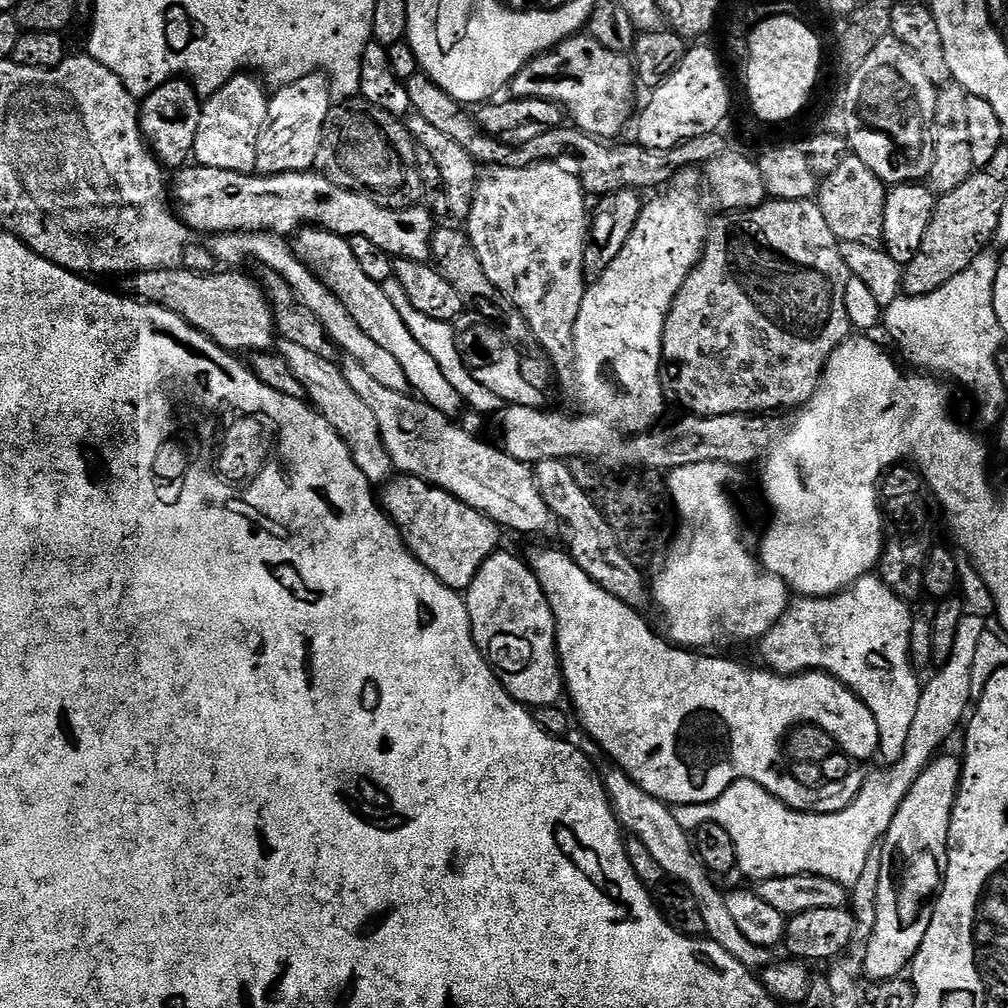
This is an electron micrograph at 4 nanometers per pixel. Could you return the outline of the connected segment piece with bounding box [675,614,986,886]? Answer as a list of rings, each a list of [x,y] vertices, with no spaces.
[[[965,614],[961,618],[950,660],[945,665],[937,667],[932,672],[933,676],[921,687],[918,710],[914,713],[914,722],[910,726],[910,738],[906,738],[906,750],[902,758],[897,764],[884,770],[888,772],[876,772],[872,777],[869,775],[864,785],[860,787],[860,793],[854,798],[854,802],[850,802],[850,806],[846,806],[846,810],[838,814],[822,814],[821,816],[809,812],[795,812],[782,802],[778,802],[778,798],[762,790],[762,786],[749,780],[736,780],[711,804],[679,805],[675,809],[678,822],[683,828],[689,830],[702,826],[706,822],[714,822],[722,826],[722,830],[726,830],[730,838],[734,838],[737,869],[741,873],[744,871],[753,882],[773,880],[779,876],[821,876],[845,886],[858,883],[868,868],[868,859],[871,856],[873,859],[878,845],[890,830],[890,822],[894,822],[894,814],[898,814],[906,794],[912,789],[914,782],[918,782],[922,770],[926,770],[929,762],[943,749],[940,747],[955,734],[956,727],[960,723],[960,727],[965,723],[966,713],[974,700],[970,690],[974,653],[977,652],[978,641],[985,630],[986,624],[982,617]]]

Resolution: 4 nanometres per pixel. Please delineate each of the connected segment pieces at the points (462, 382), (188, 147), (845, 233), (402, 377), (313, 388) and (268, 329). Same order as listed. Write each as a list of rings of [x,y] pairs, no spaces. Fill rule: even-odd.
[[[393,276],[388,279],[382,287],[386,296],[390,298],[390,302],[393,302],[395,308],[402,315],[402,320],[406,323],[407,329],[414,335],[414,338],[417,338],[418,344],[438,362],[442,374],[446,374],[450,386],[454,386],[454,390],[458,390],[458,394],[464,399],[465,405],[469,409],[471,407],[477,408],[480,412],[499,413],[505,407],[505,402],[502,398],[498,398],[498,394],[490,394],[490,390],[486,390],[486,386],[482,386],[482,382],[474,382],[470,370],[466,370],[466,366],[460,357],[457,329],[449,321],[430,319],[419,313],[418,310],[414,310],[396,277]]]
[[[187,78],[168,80],[155,88],[149,96],[143,97],[140,104],[140,129],[168,170],[179,170],[189,163],[201,118],[202,98]]]
[[[851,154],[845,156],[833,172],[823,177],[818,188],[818,203],[822,210],[822,218],[834,230],[836,239],[841,242],[858,242],[858,246],[878,248],[884,242],[882,214],[886,210],[888,188],[862,162],[862,158]]]
[[[225,232],[217,235],[213,244],[210,244],[210,250],[216,256],[217,261],[224,266],[244,266],[247,260],[257,260],[263,267],[270,272],[277,272],[290,282],[294,290],[297,301],[300,304],[310,306],[314,314],[318,314],[318,322],[326,330],[328,337],[333,340],[337,348],[347,359],[358,362],[369,372],[376,381],[382,382],[382,386],[390,386],[390,390],[399,392],[408,392],[408,379],[406,373],[402,371],[402,366],[390,354],[390,350],[382,350],[374,338],[369,338],[366,330],[350,318],[350,312],[342,306],[339,298],[324,285],[323,280],[298,259],[292,250],[291,243],[285,237],[273,236],[271,232]]]
[[[286,339],[279,341],[278,352],[290,366],[294,378],[302,382],[312,407],[322,413],[326,422],[330,422],[330,426],[334,426],[334,430],[344,439],[358,470],[366,474],[372,485],[383,485],[393,475],[394,469],[390,454],[382,442],[382,430],[378,430],[378,418],[370,406],[358,398],[358,393],[350,387],[350,382],[346,382],[341,365],[326,358],[318,358],[318,354]]]
[[[183,266],[163,268],[157,272],[138,272],[131,277],[131,291],[141,301],[164,305],[166,310],[181,316],[187,324],[209,336],[230,353],[269,351],[278,340],[272,305],[268,303],[263,287],[240,272],[243,271],[220,270],[203,276],[197,272],[189,272]]]

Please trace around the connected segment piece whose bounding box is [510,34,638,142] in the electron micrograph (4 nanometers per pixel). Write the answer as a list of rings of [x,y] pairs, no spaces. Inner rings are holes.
[[[577,34],[543,56],[534,57],[512,79],[510,92],[516,98],[542,98],[559,104],[575,127],[612,142],[632,116],[632,87],[637,84],[633,61],[627,55],[598,46],[590,35]]]

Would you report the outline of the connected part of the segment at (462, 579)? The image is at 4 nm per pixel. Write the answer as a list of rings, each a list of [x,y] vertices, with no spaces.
[[[397,475],[383,485],[382,507],[396,523],[404,545],[450,590],[464,594],[474,582],[482,562],[501,547],[502,529],[486,514],[474,510],[466,502],[452,496],[446,490],[428,484],[417,476]]]

